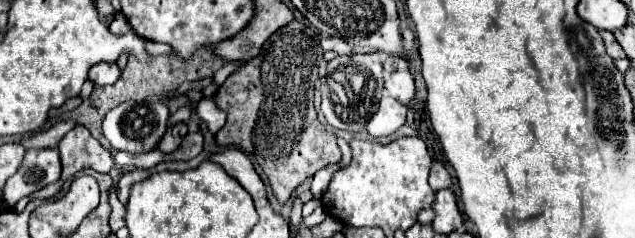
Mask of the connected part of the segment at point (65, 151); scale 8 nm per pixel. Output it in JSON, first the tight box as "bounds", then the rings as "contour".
{"bounds":[30,125,114,201],"contour":[[[76,125],[58,145],[60,159],[62,159],[62,177],[58,183],[48,185],[46,189],[32,193],[30,199],[42,199],[48,201],[56,197],[62,191],[62,185],[66,179],[74,177],[82,169],[94,169],[98,173],[110,173],[114,159],[108,149],[104,149],[86,127]]]}

